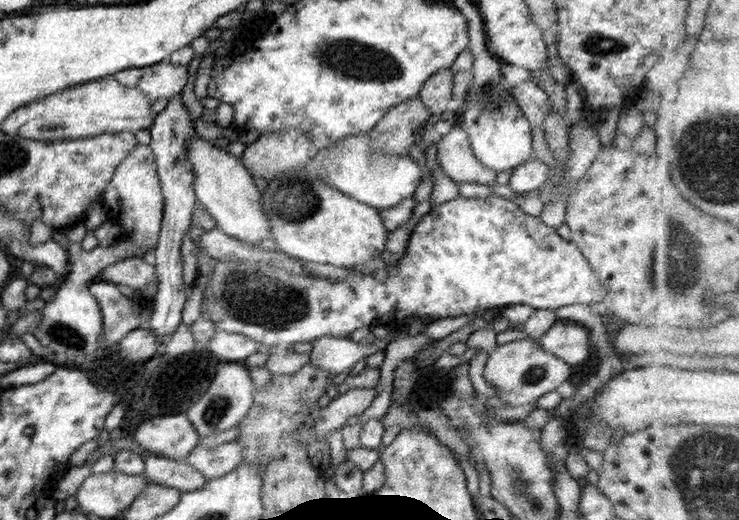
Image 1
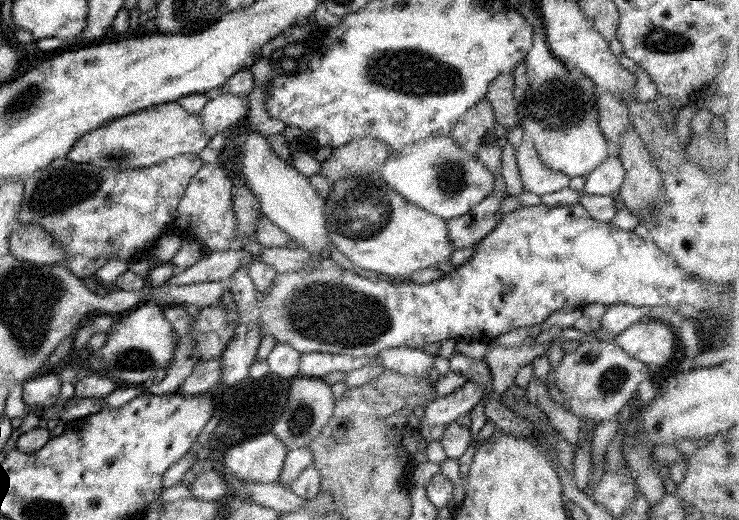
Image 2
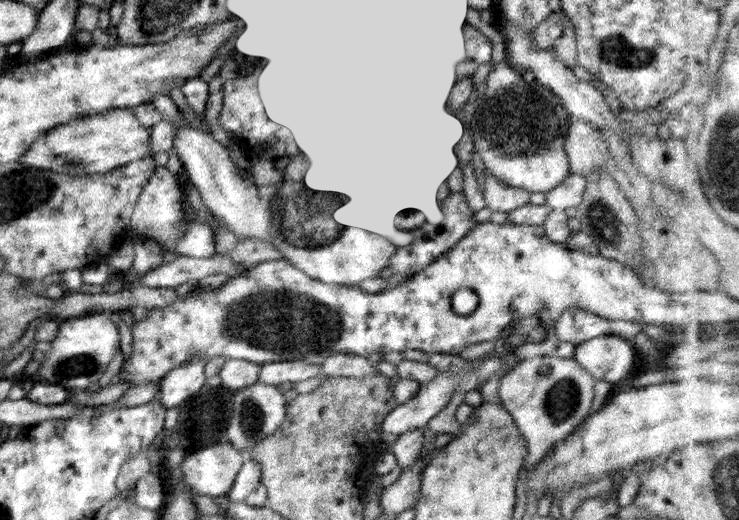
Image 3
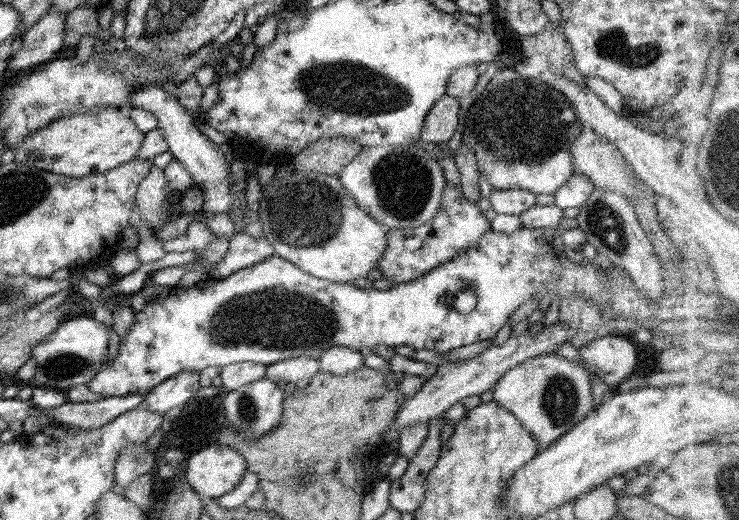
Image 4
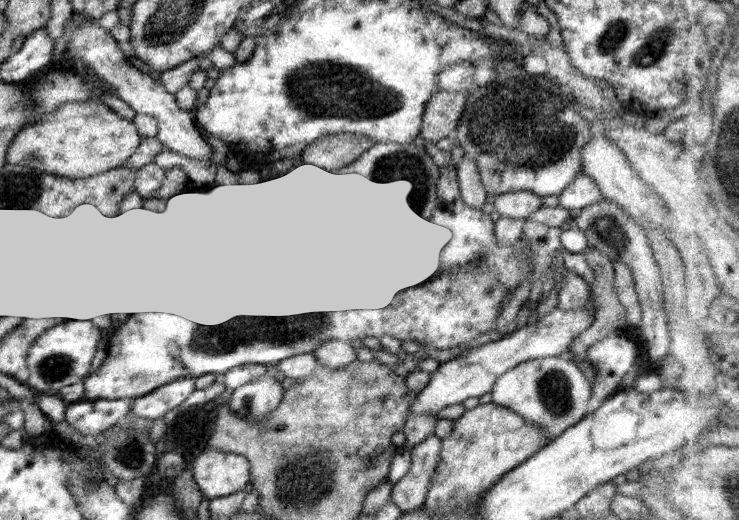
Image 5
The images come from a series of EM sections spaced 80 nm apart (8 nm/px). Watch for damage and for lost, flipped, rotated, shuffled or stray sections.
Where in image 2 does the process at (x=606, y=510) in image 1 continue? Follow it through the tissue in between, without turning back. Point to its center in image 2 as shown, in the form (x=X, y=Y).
(x=671, y=513)

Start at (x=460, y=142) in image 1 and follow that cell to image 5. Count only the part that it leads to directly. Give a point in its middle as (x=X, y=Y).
(x=520, y=205)

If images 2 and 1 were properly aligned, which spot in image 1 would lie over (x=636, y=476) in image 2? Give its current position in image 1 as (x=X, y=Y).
(x=550, y=475)

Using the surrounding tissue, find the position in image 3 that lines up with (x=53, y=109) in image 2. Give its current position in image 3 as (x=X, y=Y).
(x=11, y=113)

